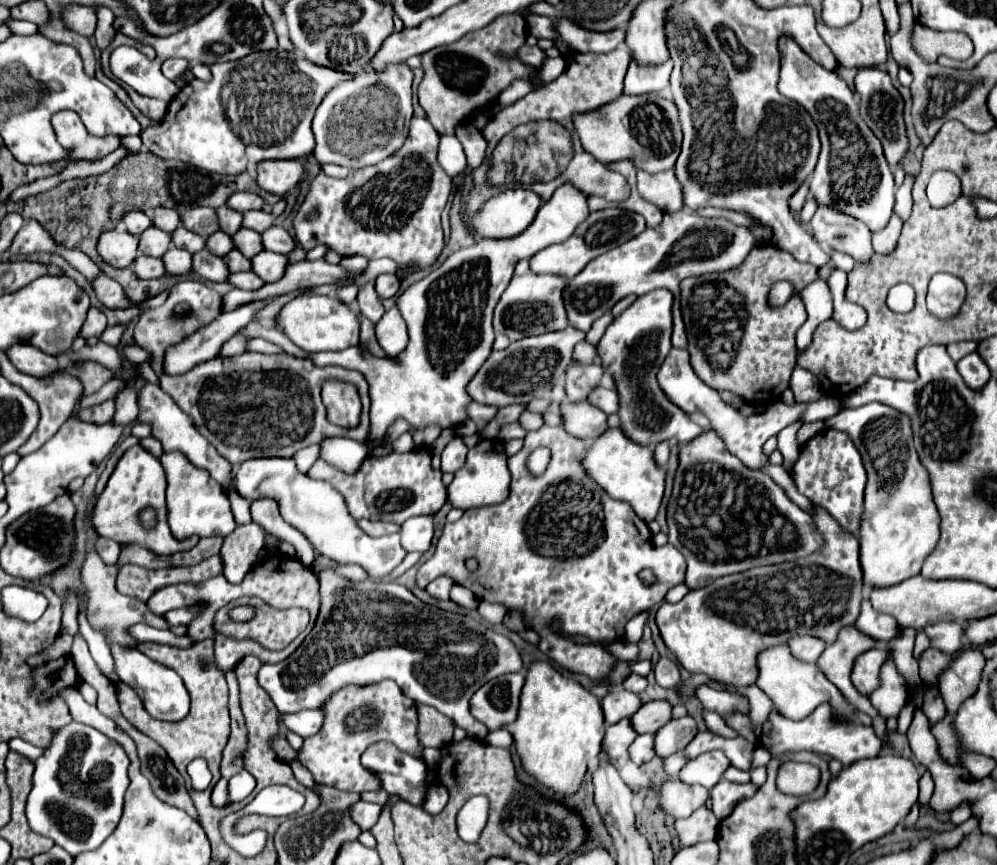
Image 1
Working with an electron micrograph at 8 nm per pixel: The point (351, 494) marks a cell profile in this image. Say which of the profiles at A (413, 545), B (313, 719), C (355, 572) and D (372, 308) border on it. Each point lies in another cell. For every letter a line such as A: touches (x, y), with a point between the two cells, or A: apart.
A: touches (415, 515)
B: apart
C: apart
D: apart

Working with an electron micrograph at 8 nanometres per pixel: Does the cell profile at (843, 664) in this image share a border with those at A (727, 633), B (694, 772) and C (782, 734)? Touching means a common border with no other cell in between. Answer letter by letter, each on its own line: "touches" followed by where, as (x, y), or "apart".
A: touches (839, 632)
B: apart
C: touches (877, 735)

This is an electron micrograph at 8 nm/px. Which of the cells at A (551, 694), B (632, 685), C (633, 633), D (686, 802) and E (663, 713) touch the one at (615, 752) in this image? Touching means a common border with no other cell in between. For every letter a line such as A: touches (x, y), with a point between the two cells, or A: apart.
A: touches (603, 737)
B: apart
C: apart
D: apart
E: touches (632, 727)

